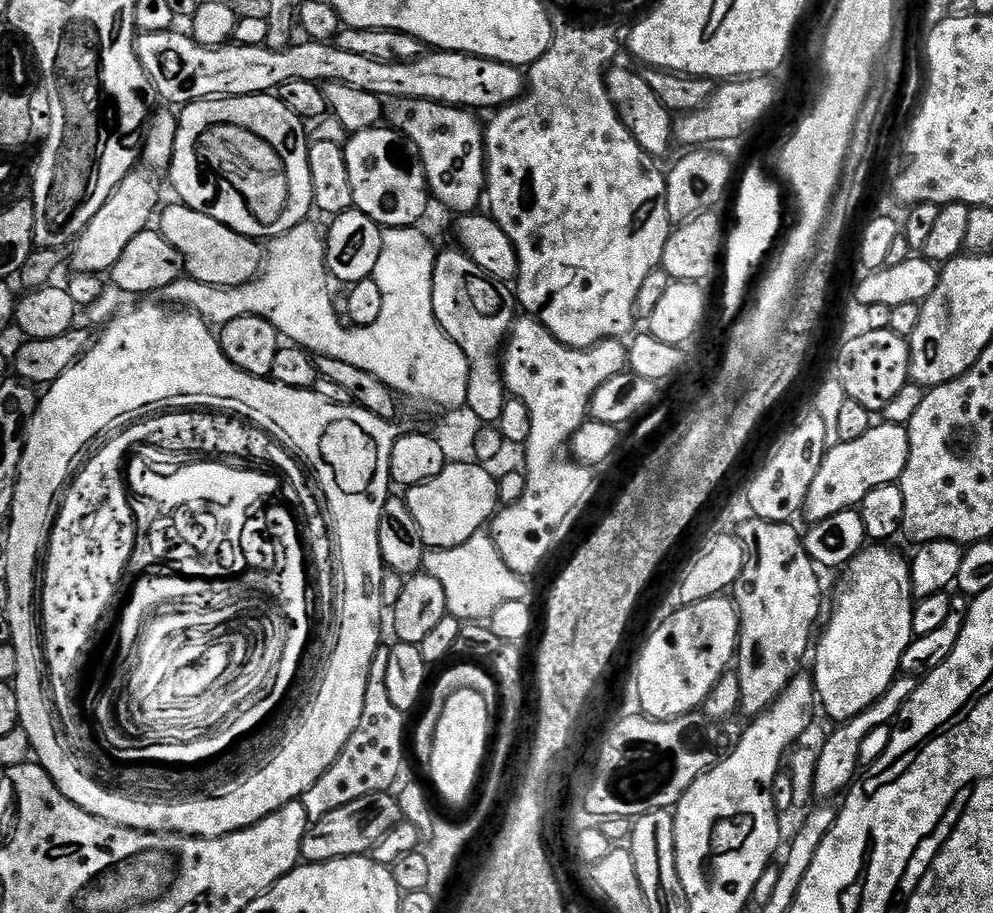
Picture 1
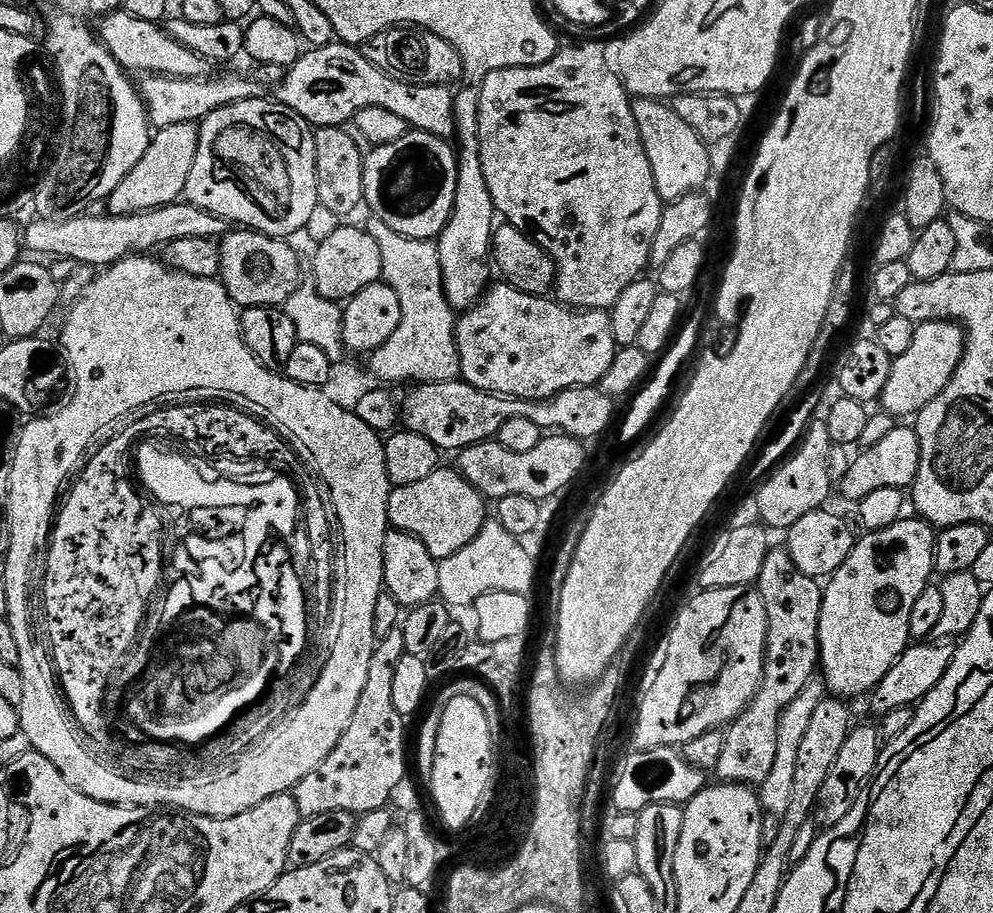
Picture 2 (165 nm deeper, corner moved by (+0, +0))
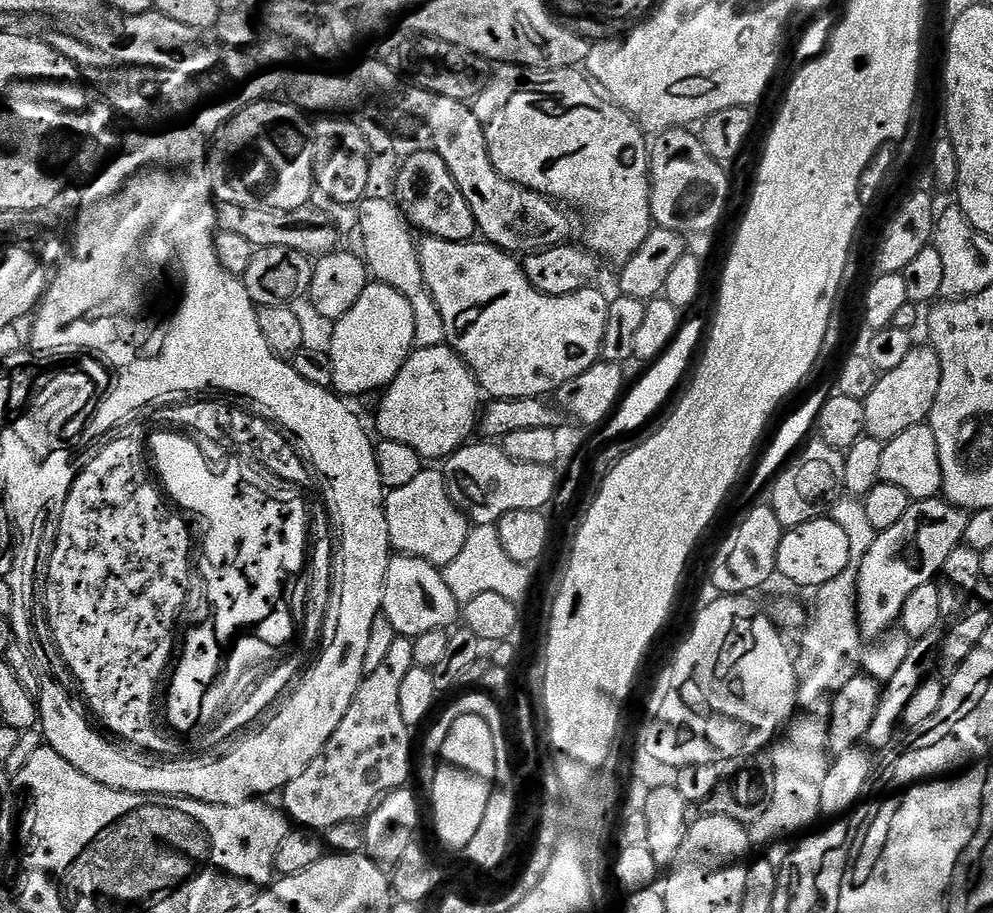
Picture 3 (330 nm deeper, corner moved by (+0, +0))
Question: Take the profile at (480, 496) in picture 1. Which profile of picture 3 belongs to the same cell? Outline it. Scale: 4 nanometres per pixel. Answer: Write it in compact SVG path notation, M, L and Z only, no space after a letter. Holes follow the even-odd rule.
M425 467L418 478L412 479L406 486L391 489L384 498L384 513L390 542L397 553L417 556L442 570L454 562L462 546L466 546L470 521L450 498L443 471L436 469L435 472L432 468L435 467Z

